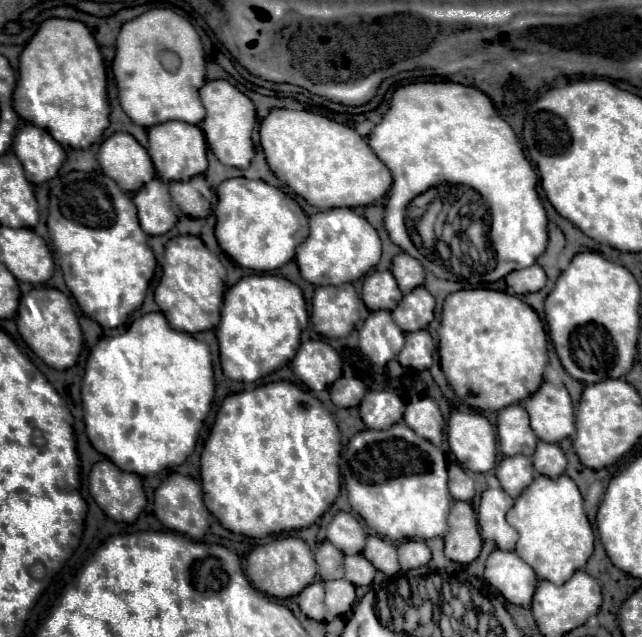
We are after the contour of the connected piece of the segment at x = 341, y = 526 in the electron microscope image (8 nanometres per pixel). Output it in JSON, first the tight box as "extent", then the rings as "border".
{"extent":[328,512,366,554],"border":[[[338,512],[332,522],[328,524],[328,540],[336,544],[344,554],[360,554],[364,548],[366,532],[362,530],[360,522],[348,514],[348,512]]]}

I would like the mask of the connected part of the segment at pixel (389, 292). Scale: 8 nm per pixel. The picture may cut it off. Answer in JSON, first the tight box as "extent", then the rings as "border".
{"extent":[362,270,402,310],"border":[[[372,270],[362,284],[362,300],[368,310],[392,310],[402,300],[402,292],[390,270]]]}

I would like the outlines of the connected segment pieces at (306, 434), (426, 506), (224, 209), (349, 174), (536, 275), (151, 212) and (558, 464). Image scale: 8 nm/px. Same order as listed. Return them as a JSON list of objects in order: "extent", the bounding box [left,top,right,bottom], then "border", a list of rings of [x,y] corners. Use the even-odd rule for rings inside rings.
[{"extent":[200,382,340,539],"border":[[[270,382],[264,386],[258,386],[250,392],[240,392],[240,394],[230,394],[224,398],[216,422],[210,430],[210,436],[204,444],[202,458],[200,458],[200,478],[202,478],[202,490],[204,490],[204,504],[208,510],[218,518],[218,522],[228,528],[234,534],[250,536],[250,538],[259,539],[268,536],[268,534],[280,534],[280,532],[290,532],[290,530],[300,530],[312,526],[338,498],[340,493],[340,430],[328,412],[328,408],[310,392],[300,390],[298,386],[290,382]]]},{"extent":[342,422,452,540],"border":[[[404,422],[394,424],[388,430],[362,430],[358,432],[346,448],[344,468],[342,468],[348,500],[352,510],[382,538],[388,540],[406,540],[406,538],[436,538],[444,536],[448,524],[446,516],[452,506],[452,496],[448,492],[448,474],[446,474],[446,458],[440,448],[432,448],[432,444],[412,432]]]},{"extent":[216,178,308,272],"border":[[[230,178],[218,188],[216,240],[220,248],[242,268],[270,272],[294,258],[296,246],[308,236],[308,218],[294,198],[262,180]]]},{"extent":[260,110,392,210],"border":[[[272,110],[262,120],[260,140],[274,176],[320,210],[368,206],[392,186],[392,174],[354,128],[308,110]]]},{"extent":[506,264,546,296],"border":[[[532,264],[532,268],[510,272],[506,276],[506,286],[518,296],[538,292],[540,288],[544,288],[544,284],[546,284],[546,272],[538,264]]]},{"extent":[134,178,176,236],"border":[[[158,178],[150,180],[144,188],[140,188],[140,192],[134,194],[134,204],[138,208],[140,226],[150,236],[166,234],[176,224],[168,184]]]},{"extent":[532,442,566,478],"border":[[[538,442],[538,448],[532,456],[532,462],[534,462],[536,472],[544,474],[544,476],[556,478],[566,472],[566,456],[558,444]]]}]

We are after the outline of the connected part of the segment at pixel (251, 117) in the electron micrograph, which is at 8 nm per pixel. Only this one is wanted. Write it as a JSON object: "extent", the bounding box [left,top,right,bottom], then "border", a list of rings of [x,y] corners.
{"extent":[200,80,256,170],"border":[[[210,80],[200,90],[202,104],[206,108],[206,118],[200,124],[210,150],[216,154],[216,158],[226,166],[236,166],[246,170],[250,166],[250,160],[254,158],[254,146],[252,146],[252,128],[256,124],[256,110],[248,96],[244,96],[238,88],[234,88],[226,80]]]}

